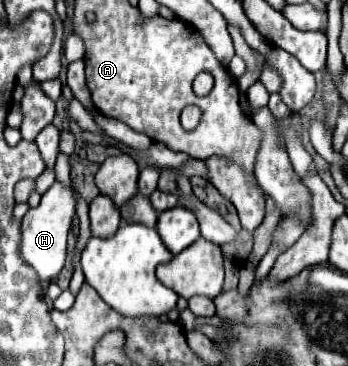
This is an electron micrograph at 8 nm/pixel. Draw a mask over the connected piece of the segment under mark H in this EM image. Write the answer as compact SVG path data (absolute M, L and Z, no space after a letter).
M55 180L55 184L41 196L41 204L37 208L29 208L21 222L23 232L23 244L21 244L21 256L23 260L39 274L41 282L53 280L67 256L67 234L75 216L75 190L71 186L65 186Z

